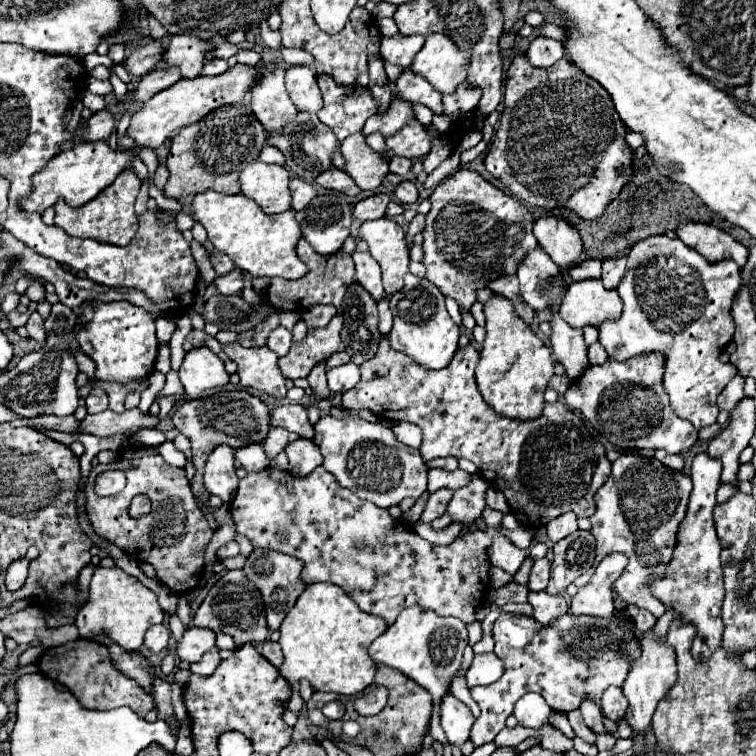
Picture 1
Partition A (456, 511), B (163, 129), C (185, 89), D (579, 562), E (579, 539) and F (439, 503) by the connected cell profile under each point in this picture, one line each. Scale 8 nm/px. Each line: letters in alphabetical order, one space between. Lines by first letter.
A
B C
D E
F

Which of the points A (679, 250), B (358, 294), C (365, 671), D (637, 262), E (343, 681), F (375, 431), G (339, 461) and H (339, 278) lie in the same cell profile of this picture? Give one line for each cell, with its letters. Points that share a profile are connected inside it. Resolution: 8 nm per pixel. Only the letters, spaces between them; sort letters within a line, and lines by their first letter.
A D
B
C E
F G
H

